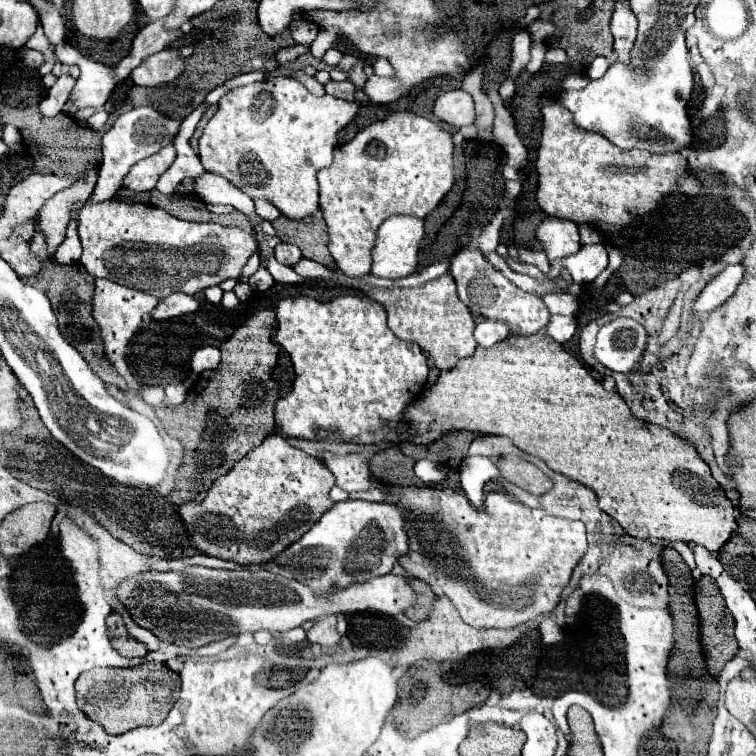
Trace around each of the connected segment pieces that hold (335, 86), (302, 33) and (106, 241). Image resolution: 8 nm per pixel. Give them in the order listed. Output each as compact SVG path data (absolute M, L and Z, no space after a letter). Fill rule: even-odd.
M330 81L326 83L326 93L344 101L356 101L356 87L350 81Z
M296 19L292 23L290 31L292 31L292 37L294 37L296 43L310 45L316 39L316 35L318 35L318 25L312 23L312 21L306 21L306 19Z
M116 199L82 207L78 211L78 237L82 241L80 263L94 277L116 281L124 287L132 287L164 299L176 291L194 295L212 285L220 285L230 277L240 277L246 261L258 251L258 243L252 233L238 227L224 227L218 223L188 223L172 217L160 207L144 203L122 203Z

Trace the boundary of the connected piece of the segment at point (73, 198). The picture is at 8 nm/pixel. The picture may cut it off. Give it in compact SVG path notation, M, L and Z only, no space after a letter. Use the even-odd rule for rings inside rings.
M88 173L88 179L80 179L72 187L56 193L40 209L40 213L38 213L40 225L44 229L46 241L52 245L52 253L64 241L66 227L68 227L68 221L70 221L70 207L78 201L86 201L92 195L96 177L98 177L98 173Z

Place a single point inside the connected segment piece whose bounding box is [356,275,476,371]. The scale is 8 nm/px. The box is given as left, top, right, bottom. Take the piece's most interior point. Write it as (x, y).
(431, 315)

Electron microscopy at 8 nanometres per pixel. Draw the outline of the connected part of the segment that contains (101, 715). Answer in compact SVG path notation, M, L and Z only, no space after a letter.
M146 661L136 667L94 667L76 681L78 707L96 719L106 733L120 735L142 725L160 725L180 697L180 675L164 663Z

